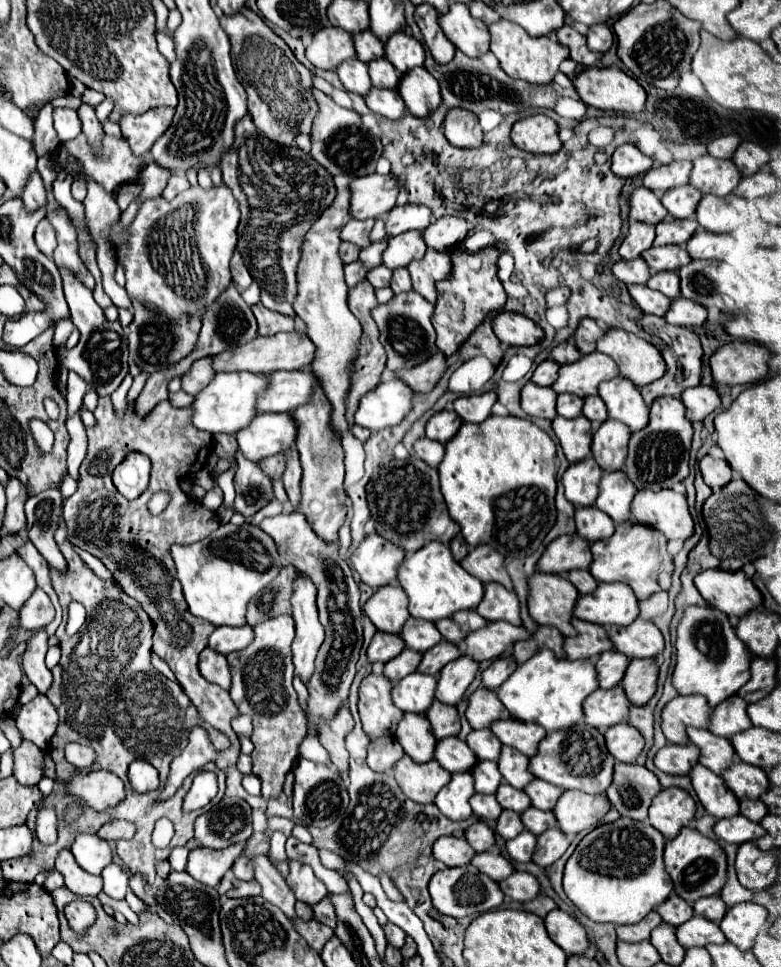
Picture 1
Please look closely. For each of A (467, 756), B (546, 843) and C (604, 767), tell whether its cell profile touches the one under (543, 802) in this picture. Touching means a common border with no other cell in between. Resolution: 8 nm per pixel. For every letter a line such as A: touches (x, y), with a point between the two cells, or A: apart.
A: apart
B: apart
C: touches (550, 782)

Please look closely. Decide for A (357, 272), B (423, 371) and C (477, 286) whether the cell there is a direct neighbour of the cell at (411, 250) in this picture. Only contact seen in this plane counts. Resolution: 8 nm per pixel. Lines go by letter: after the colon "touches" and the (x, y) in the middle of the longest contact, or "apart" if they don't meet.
A: apart
B: apart
C: apart

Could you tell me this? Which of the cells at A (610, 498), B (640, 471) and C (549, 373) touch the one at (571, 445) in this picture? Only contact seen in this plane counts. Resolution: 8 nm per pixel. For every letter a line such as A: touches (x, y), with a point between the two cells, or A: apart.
A: apart
B: apart
C: apart

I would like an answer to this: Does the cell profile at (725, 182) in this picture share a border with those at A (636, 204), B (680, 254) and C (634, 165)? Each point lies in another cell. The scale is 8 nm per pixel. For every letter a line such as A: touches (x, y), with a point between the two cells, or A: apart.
A: apart
B: apart
C: apart

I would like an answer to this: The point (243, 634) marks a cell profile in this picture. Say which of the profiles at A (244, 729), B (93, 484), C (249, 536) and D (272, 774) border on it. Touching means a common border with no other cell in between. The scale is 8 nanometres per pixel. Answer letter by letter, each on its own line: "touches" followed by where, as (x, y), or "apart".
A: apart
B: touches (208, 637)
C: touches (231, 625)
D: touches (245, 646)

